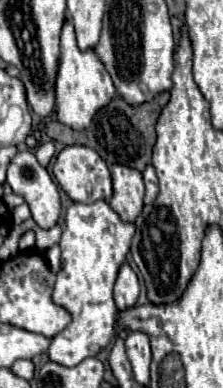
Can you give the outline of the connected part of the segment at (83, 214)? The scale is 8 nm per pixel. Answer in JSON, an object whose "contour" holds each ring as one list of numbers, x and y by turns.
{"contour":[[106,201,96,203,74,203,66,213,66,227,60,239,62,269,56,275,52,301,62,305,70,315,72,323,60,331,50,347,50,361,64,367,74,367,88,357,96,357,108,347,116,335,116,305,112,297,114,281,120,265,126,261,130,243,134,237,134,225,124,223]]}

